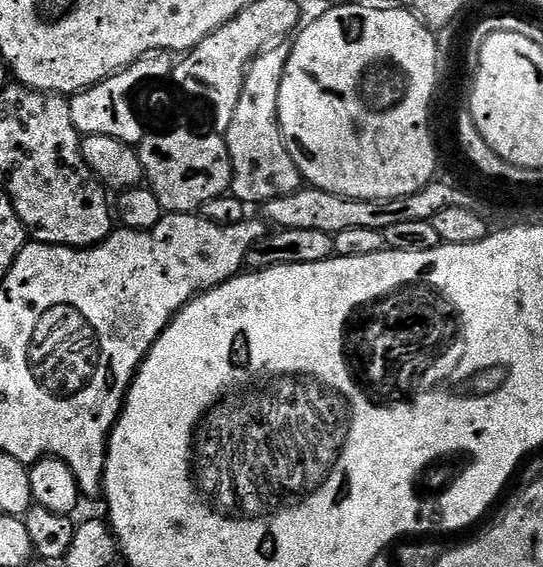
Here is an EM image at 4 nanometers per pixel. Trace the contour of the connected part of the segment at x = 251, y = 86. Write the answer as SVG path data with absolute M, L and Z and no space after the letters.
M272 44L255 57L247 69L237 112L233 112L233 120L229 120L225 137L231 161L230 193L243 202L262 204L277 200L297 192L304 185L303 173L297 168L293 156L289 156L279 127L279 93L288 53L286 45Z

